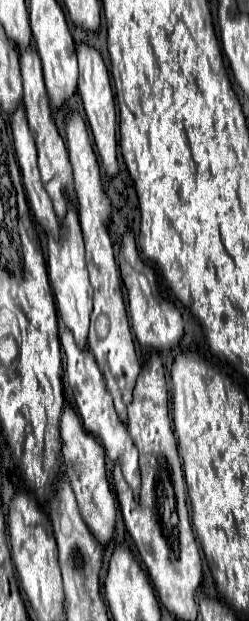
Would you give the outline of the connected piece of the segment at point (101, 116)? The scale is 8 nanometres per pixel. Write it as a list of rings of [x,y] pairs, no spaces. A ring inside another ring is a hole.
[[[87,44],[77,46],[77,60],[79,60],[79,94],[83,98],[85,114],[87,114],[89,126],[95,136],[95,146],[97,146],[97,152],[101,156],[101,162],[107,170],[107,174],[115,176],[117,174],[117,112],[115,112],[115,100],[113,100],[109,72],[107,72],[107,66],[105,66],[101,54]]]

